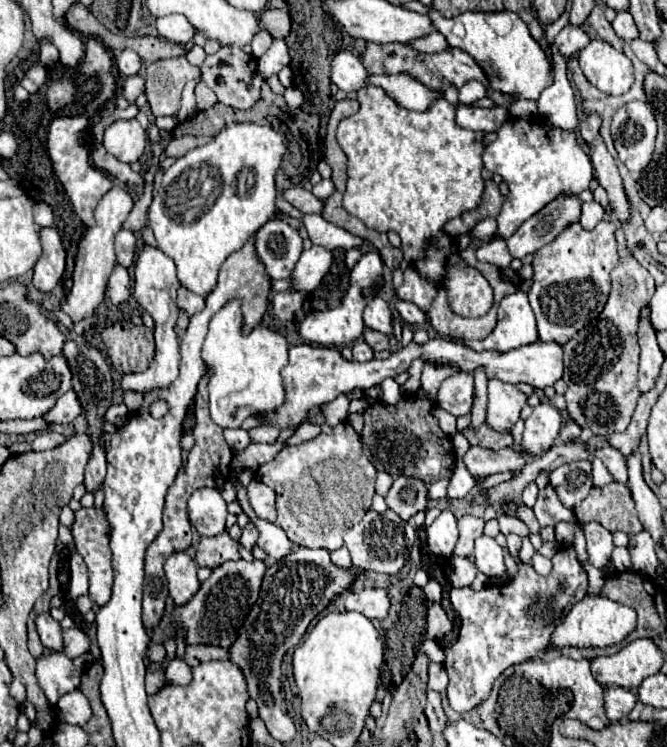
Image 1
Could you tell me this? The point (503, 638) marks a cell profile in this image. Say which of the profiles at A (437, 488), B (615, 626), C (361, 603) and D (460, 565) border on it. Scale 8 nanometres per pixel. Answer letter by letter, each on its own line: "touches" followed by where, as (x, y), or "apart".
A: apart
B: touches (550, 635)
C: apart
D: touches (460, 587)

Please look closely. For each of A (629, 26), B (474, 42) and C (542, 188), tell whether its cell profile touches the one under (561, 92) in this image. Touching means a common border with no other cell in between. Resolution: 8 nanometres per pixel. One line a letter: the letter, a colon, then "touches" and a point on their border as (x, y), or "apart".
A: apart
B: touches (547, 86)
C: touches (555, 126)

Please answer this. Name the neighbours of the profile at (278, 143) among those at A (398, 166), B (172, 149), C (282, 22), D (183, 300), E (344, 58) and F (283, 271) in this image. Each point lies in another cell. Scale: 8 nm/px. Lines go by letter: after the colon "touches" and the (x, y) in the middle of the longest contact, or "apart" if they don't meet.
A: apart
B: touches (195, 148)
C: apart
D: touches (193, 292)
E: apart
F: touches (264, 224)

